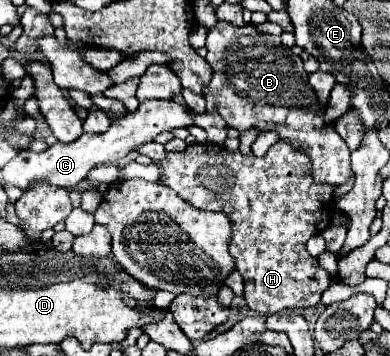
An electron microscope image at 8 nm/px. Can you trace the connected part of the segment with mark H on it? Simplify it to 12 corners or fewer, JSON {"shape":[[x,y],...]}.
{"shape":[[282,140],[264,158],[190,144],[156,164],[224,212],[244,298],[270,316],[320,304],[306,242],[332,188]]}

